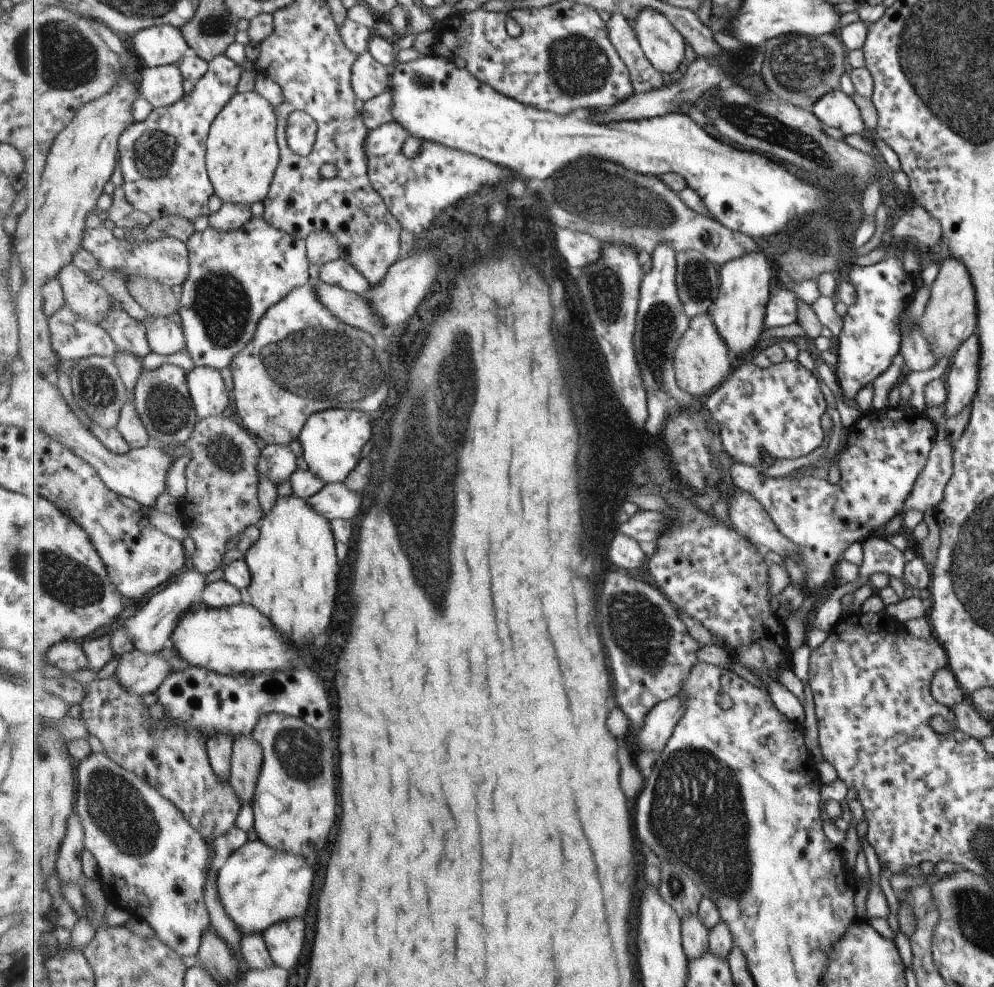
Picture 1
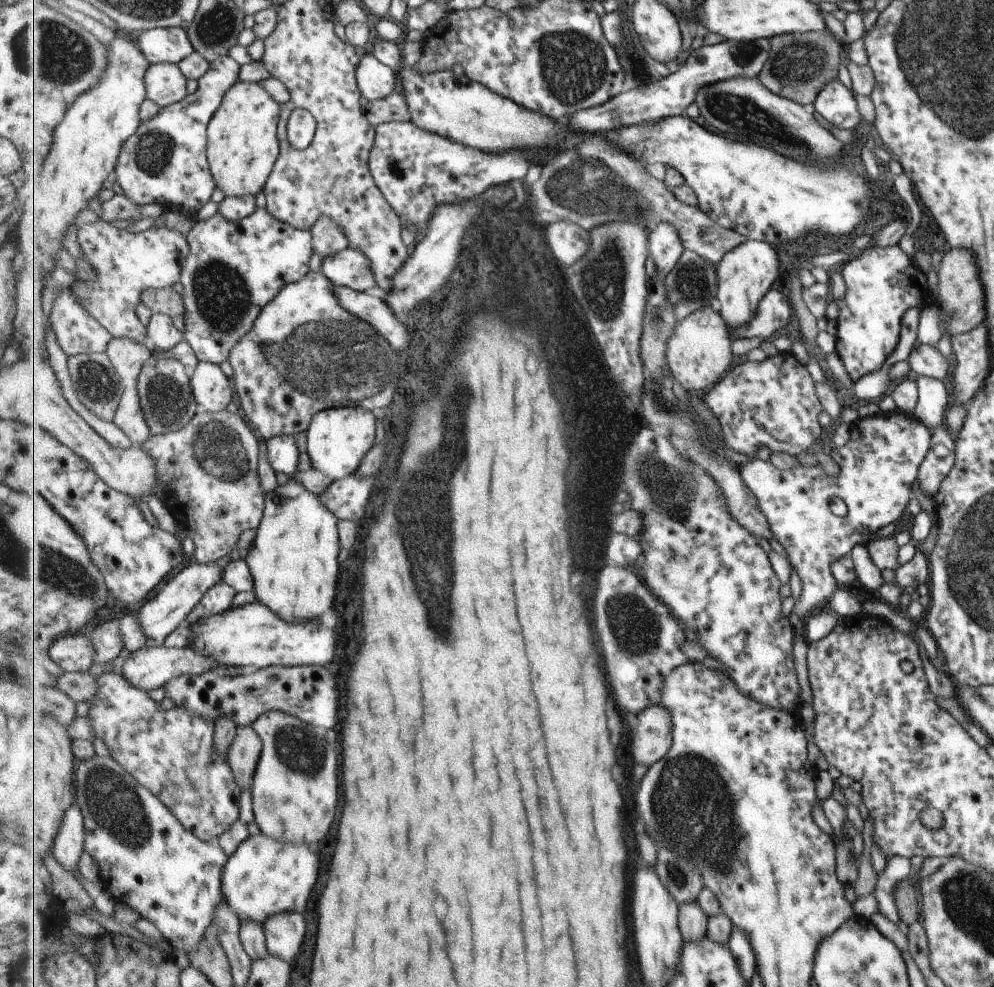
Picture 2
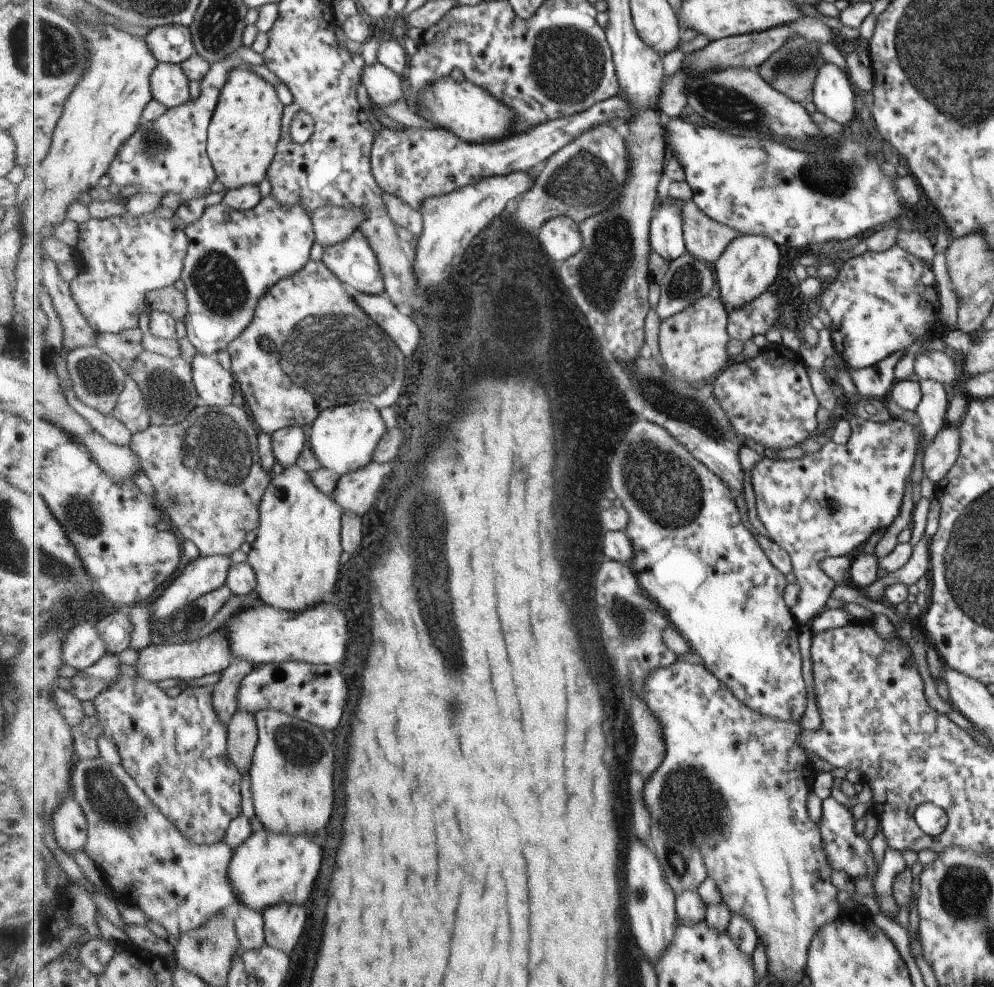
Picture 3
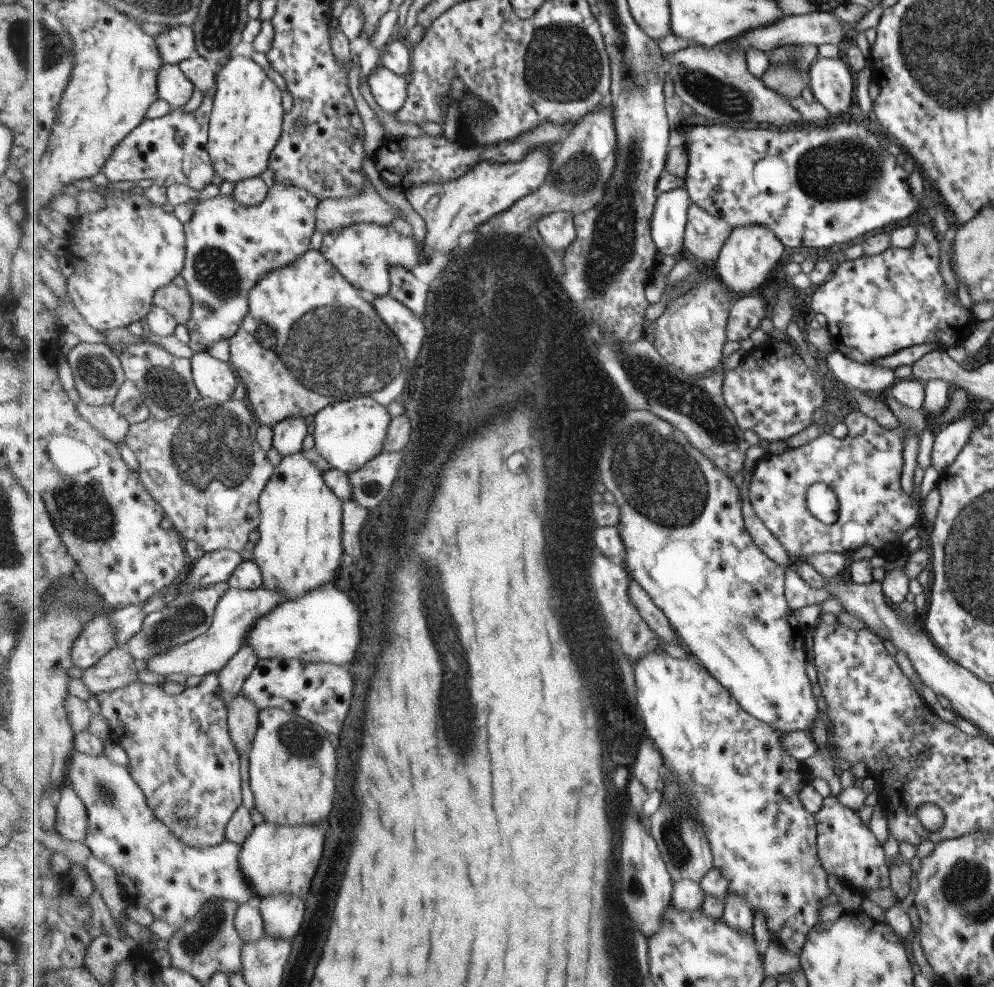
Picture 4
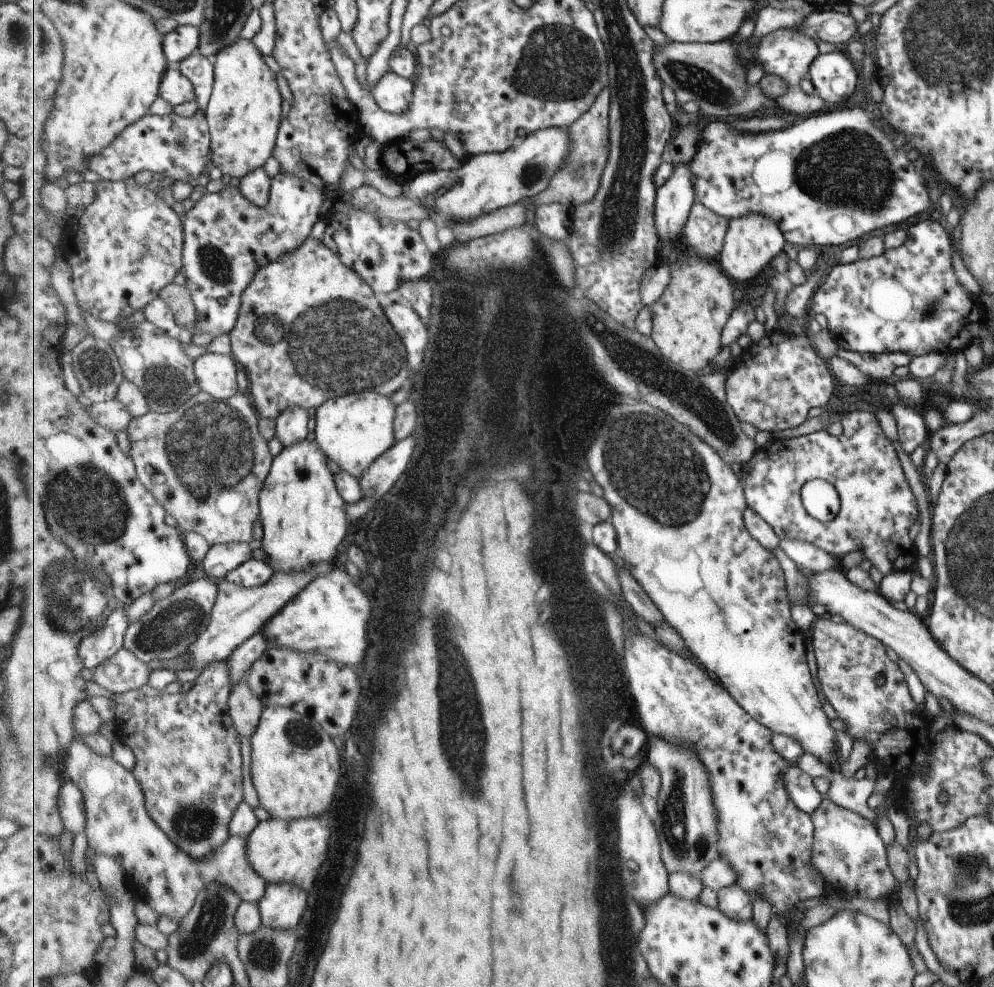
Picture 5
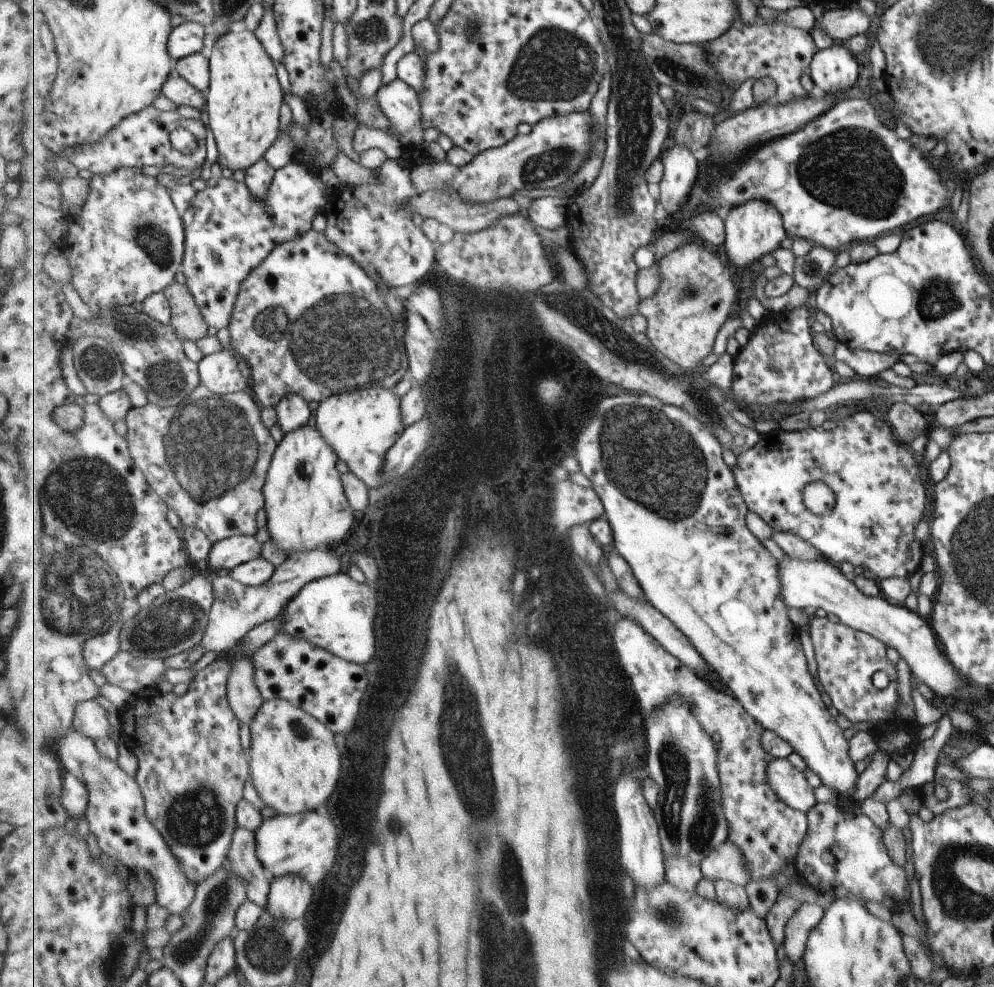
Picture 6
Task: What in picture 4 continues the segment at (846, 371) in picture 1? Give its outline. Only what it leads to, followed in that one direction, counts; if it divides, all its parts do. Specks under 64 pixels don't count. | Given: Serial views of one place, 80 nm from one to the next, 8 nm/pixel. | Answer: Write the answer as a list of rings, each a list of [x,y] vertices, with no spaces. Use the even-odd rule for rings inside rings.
[[[917,226],[913,247],[902,249],[887,247],[876,255],[839,262],[836,271],[830,273],[820,286],[810,291],[813,312],[826,318],[826,330],[834,350],[856,363],[873,363],[898,350],[918,344],[933,343],[939,348],[961,345],[967,333],[977,324],[973,314],[961,306],[957,297],[947,293],[937,271],[937,255],[940,238],[929,226]]]

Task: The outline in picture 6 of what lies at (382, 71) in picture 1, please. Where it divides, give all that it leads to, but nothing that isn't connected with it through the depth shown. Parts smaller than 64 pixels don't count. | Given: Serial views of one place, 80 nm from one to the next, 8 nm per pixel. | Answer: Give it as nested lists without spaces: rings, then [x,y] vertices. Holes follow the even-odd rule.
[[[398,76],[393,82],[382,85],[375,97],[383,115],[390,122],[393,136],[399,135],[404,146],[420,147],[423,144],[423,130],[426,127],[422,125],[422,104],[418,90]]]

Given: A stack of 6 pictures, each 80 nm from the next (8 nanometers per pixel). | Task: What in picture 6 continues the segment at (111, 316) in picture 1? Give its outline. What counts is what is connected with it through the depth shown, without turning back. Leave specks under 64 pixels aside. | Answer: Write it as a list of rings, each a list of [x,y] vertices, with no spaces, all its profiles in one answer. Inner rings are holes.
[[[125,166],[111,174],[94,174],[90,182],[89,198],[83,210],[68,217],[67,239],[62,245],[73,274],[72,286],[94,314],[146,302],[151,294],[167,289],[182,269],[186,251],[184,221],[168,188],[161,186],[155,177],[143,175],[142,168]]]

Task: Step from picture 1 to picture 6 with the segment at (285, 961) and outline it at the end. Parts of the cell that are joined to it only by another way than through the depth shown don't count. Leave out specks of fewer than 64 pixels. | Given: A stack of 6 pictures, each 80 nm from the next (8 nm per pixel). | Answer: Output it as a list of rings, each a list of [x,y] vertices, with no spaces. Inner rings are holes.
[[[297,875],[271,878],[270,905],[266,910],[273,914],[273,918],[280,921],[296,921],[307,916],[313,886],[308,880]]]

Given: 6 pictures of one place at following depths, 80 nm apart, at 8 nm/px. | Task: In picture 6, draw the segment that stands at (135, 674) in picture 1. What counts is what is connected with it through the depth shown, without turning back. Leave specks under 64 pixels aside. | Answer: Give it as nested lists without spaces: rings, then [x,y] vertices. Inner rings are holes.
[[[321,548],[291,555],[281,565],[277,567],[273,578],[263,586],[246,586],[239,582],[230,574],[217,576],[213,580],[214,586],[214,606],[209,625],[201,642],[204,654],[218,654],[218,656],[230,656],[242,641],[249,636],[251,630],[262,626],[265,622],[279,617],[286,606],[298,596],[302,590],[314,580],[334,575],[341,570],[339,558],[331,548]]]

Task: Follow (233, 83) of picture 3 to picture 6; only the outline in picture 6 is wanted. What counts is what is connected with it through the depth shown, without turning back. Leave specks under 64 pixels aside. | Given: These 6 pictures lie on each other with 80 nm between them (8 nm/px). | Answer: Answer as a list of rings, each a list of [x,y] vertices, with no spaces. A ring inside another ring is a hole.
[[[253,31],[227,32],[217,39],[208,53],[210,58],[211,81],[208,98],[210,105],[208,117],[210,129],[218,147],[218,163],[232,172],[242,170],[246,173],[255,162],[266,158],[279,136],[279,110],[283,106],[286,91],[281,86],[274,59],[268,54],[266,47],[259,42]]]

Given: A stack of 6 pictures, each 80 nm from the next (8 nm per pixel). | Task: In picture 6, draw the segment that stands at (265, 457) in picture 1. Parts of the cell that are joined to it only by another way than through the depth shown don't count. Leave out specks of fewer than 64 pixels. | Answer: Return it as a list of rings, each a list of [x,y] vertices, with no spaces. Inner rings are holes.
[[[287,395],[277,406],[278,426],[283,436],[306,427],[311,422],[308,402],[299,395]]]

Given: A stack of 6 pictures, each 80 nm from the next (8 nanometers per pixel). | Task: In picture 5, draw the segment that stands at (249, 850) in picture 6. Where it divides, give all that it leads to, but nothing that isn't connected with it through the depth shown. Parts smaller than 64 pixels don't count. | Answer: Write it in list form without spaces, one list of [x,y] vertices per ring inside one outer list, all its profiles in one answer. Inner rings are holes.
[[[78,736],[72,743],[70,748],[67,750],[65,756],[62,758],[62,763],[65,769],[65,778],[71,779],[79,788],[82,790],[85,802],[86,802],[86,817],[87,817],[87,826],[85,830],[87,842],[89,847],[97,854],[107,855],[111,858],[116,858],[121,866],[125,869],[125,872],[130,880],[130,882],[139,887],[143,887],[147,891],[148,900],[145,902],[160,916],[168,916],[170,919],[181,921],[194,909],[195,903],[198,901],[199,895],[203,894],[210,885],[218,883],[222,885],[223,888],[229,888],[234,890],[243,901],[248,903],[260,902],[260,898],[266,893],[266,888],[268,884],[265,882],[265,879],[262,876],[259,876],[258,872],[253,870],[253,866],[248,859],[248,842],[246,838],[231,835],[225,845],[221,849],[217,849],[214,853],[211,853],[208,857],[195,858],[192,854],[189,854],[186,850],[180,849],[180,846],[154,821],[152,814],[147,810],[146,807],[146,795],[142,789],[141,783],[138,781],[138,777],[134,774],[133,770],[127,770],[125,766],[115,762],[110,756],[103,756],[97,754],[94,750],[91,750],[90,747],[81,740],[81,737]]]

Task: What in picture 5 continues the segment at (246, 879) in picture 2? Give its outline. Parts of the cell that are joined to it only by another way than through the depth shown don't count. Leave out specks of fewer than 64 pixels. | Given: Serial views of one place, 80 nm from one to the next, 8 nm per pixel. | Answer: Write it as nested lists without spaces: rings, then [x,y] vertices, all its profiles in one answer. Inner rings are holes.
[[[309,817],[297,821],[273,819],[261,821],[248,836],[248,859],[253,870],[269,885],[295,885],[307,892],[313,888],[317,874],[327,858],[331,832],[321,820]]]

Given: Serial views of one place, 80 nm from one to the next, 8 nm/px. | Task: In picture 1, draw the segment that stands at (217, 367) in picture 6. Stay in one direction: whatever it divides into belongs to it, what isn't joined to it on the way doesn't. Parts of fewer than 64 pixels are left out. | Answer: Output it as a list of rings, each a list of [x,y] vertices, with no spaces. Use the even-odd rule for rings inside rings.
[[[195,366],[187,375],[188,387],[198,411],[199,420],[216,417],[231,404],[225,380],[215,367]]]

